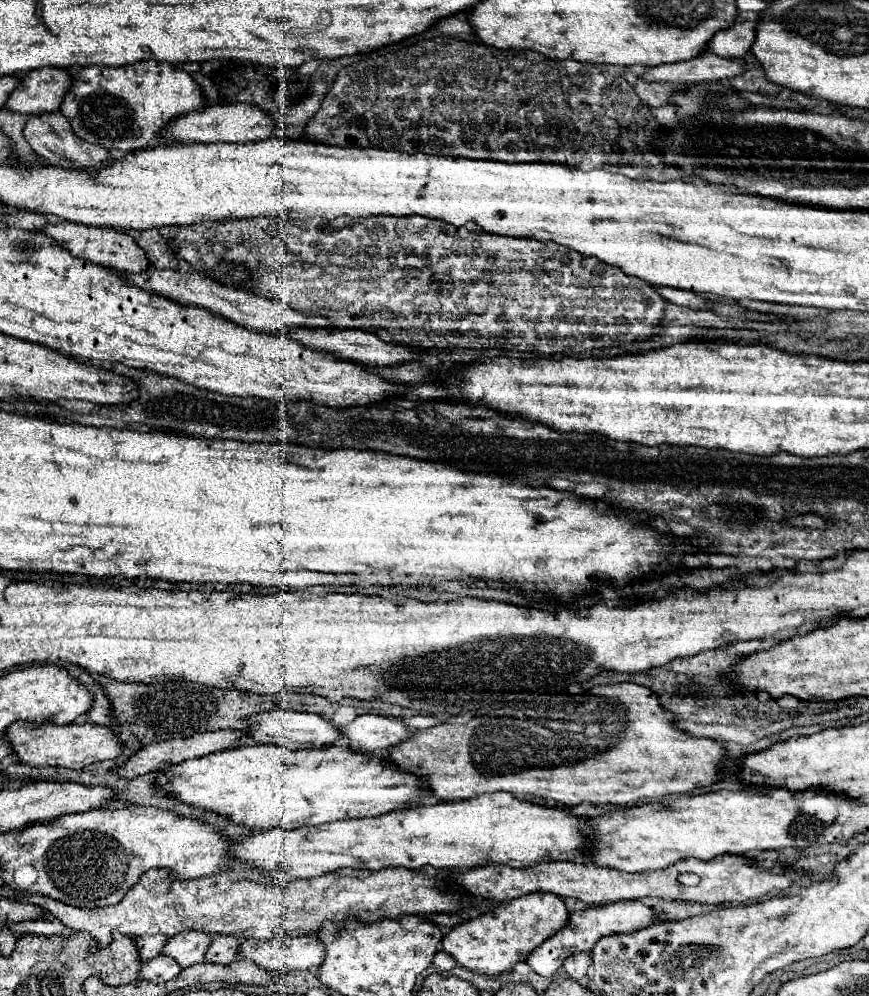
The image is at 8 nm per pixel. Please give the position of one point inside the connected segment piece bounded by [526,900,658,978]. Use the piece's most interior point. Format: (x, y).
(585, 928)

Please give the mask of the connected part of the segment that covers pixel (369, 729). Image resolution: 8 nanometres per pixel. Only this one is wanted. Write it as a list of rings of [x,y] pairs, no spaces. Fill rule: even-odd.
[[[378,714],[358,716],[352,724],[342,728],[344,740],[352,750],[372,754],[390,750],[390,746],[402,742],[402,738],[410,738],[410,732],[412,730],[402,722],[402,718]]]

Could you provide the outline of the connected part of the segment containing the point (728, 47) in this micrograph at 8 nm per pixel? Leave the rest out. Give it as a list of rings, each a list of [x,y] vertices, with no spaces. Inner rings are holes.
[[[742,12],[736,16],[734,24],[726,30],[718,30],[708,42],[706,52],[724,56],[724,58],[742,58],[748,54],[754,42],[754,30],[760,14],[758,12]]]

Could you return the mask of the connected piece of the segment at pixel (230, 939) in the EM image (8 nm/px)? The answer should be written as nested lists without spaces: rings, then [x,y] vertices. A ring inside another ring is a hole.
[[[216,934],[212,940],[212,946],[206,954],[206,962],[214,964],[230,964],[238,958],[238,938],[234,934]]]

